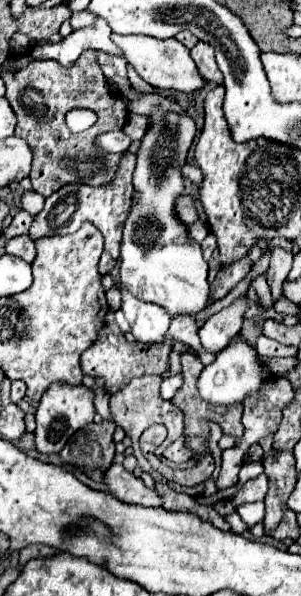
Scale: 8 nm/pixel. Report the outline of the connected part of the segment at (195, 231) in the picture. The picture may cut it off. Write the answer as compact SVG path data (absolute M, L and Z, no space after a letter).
M194 222L194 224L188 224L186 228L188 228L190 238L192 238L194 242L198 242L198 244L208 236L208 228L206 228L204 222Z

